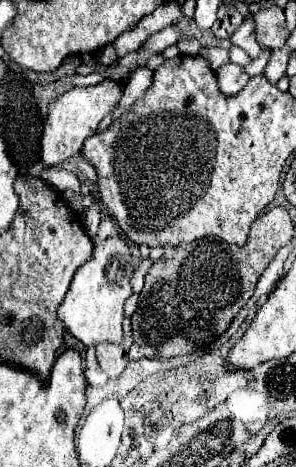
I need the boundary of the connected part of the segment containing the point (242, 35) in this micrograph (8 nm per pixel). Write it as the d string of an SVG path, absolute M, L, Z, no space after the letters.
M245 18L245 22L231 34L231 44L245 50L251 58L261 56L261 52L265 52L265 50L271 50L271 48L265 48L265 46L257 44L255 34L253 34L253 20L251 18Z

